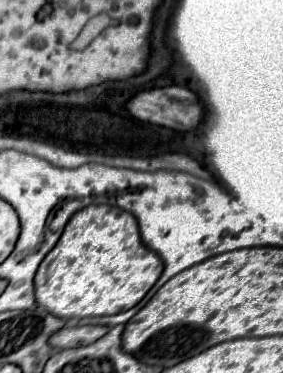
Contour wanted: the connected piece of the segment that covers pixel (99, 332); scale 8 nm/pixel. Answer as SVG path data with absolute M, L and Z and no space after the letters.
M86 325L86 327L64 327L56 331L50 337L50 345L54 349L68 349L68 347L80 347L98 341L108 333L108 327L102 325Z

